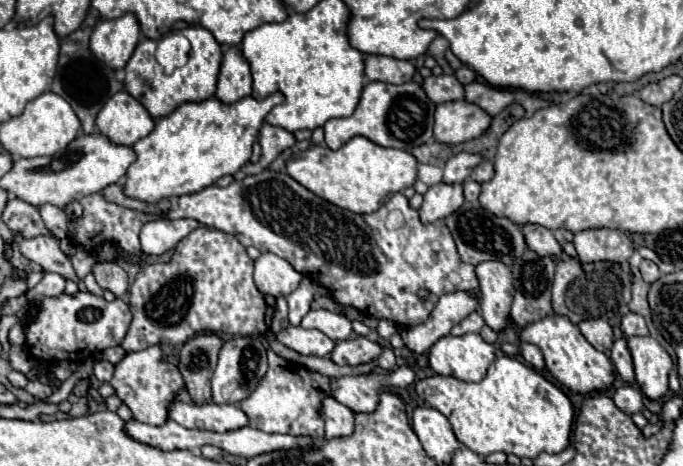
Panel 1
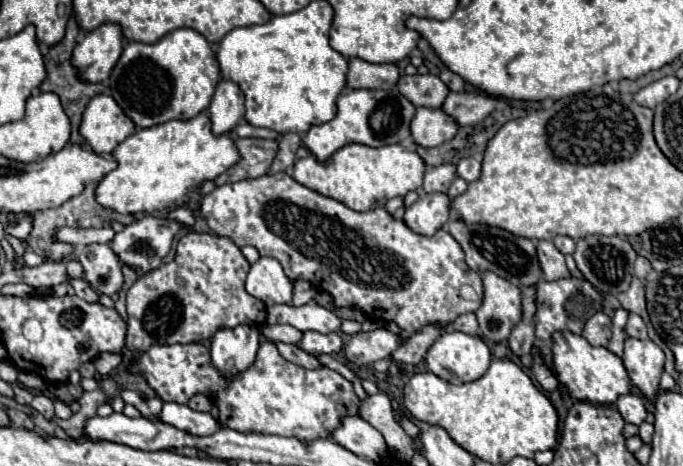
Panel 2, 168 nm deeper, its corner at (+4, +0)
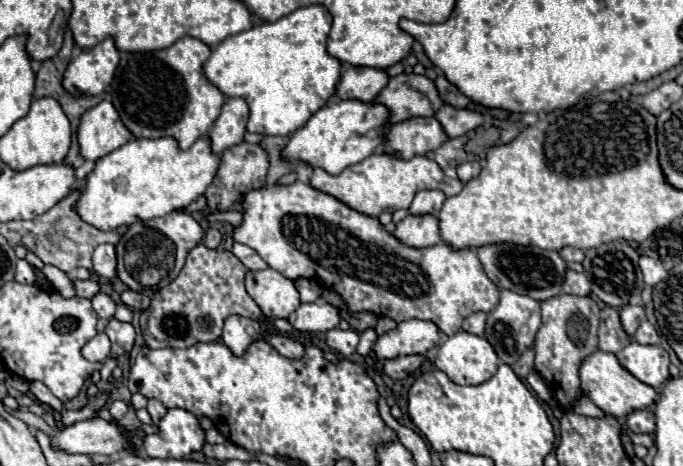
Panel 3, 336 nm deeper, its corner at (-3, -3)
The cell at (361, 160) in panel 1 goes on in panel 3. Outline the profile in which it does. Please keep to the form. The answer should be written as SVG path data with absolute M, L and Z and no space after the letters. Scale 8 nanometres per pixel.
M377 152L377 154L361 160L359 164L345 168L337 176L331 176L321 168L313 168L311 186L329 196L335 196L349 208L369 214L369 216L379 216L383 210L409 208L417 190L423 190L423 188L441 188L447 196L455 196L463 190L463 184L459 178L445 180L443 170L437 166L437 162L429 160L427 156L413 156L411 160L403 160L403 158L397 158L387 152L383 152L383 154Z

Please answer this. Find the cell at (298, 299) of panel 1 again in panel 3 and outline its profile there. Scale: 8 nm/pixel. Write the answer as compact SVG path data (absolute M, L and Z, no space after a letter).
M301 278L301 280L295 280L295 286L301 294L301 302L315 302L321 296L321 286L315 280Z

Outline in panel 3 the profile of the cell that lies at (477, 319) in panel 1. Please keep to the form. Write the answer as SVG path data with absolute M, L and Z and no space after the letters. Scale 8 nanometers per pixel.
M475 312L475 314L467 316L463 320L463 330L471 332L475 336L483 336L485 334L485 318L487 318L485 312Z

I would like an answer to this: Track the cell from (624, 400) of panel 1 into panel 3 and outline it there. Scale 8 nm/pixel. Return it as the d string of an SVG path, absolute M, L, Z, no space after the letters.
M635 410L627 416L627 426L633 432L645 432L645 434L653 434L655 430L655 416L649 410Z

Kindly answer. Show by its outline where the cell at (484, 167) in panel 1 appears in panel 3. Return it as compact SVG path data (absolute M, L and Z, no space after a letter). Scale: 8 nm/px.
M463 162L461 166L457 166L457 176L463 184L467 184L471 178L475 178L481 172L481 164L479 162Z

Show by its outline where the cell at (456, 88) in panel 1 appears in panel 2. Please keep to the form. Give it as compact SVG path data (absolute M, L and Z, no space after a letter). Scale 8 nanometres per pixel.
M402 75L398 79L398 91L414 105L414 107L442 107L448 87L436 75Z

